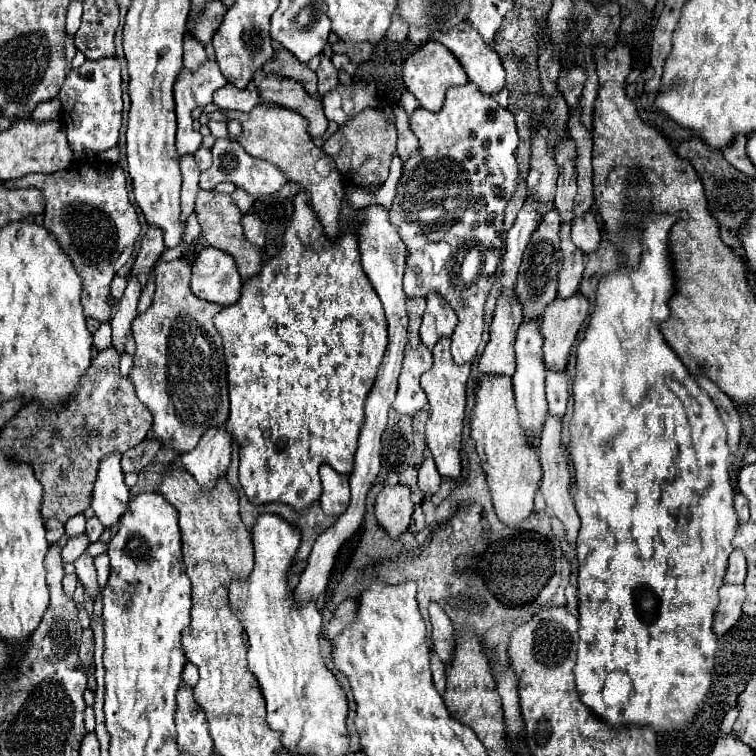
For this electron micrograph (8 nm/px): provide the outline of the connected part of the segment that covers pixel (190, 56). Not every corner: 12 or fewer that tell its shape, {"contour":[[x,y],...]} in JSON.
{"contour":[[193,37],[185,41],[185,69],[197,71],[207,53]]}

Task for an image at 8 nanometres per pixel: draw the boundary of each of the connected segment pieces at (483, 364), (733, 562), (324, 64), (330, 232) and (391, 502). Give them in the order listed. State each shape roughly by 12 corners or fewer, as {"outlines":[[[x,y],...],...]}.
{"outlines":[[[515,293],[497,299],[489,343],[485,373],[513,375],[513,343],[523,307]],[[735,549],[729,559],[725,583],[743,583],[747,561],[743,551]],[[329,57],[317,69],[321,97],[337,87],[337,69]],[[283,107],[231,113],[237,139],[305,187],[331,241],[343,179],[307,135],[307,119]],[[385,485],[375,517],[393,539],[407,531],[413,509],[405,485]]]}

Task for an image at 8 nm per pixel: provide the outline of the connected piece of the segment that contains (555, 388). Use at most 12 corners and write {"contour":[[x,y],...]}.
{"contour":[[547,371],[549,413],[565,415],[567,371]]}

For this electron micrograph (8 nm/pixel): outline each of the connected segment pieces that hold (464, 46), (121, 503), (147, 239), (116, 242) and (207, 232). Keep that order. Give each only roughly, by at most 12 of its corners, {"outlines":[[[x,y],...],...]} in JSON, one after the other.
{"outlines":[[[467,21],[443,43],[483,93],[505,87],[499,55]],[[121,453],[101,461],[91,499],[107,529],[117,525],[129,501]],[[149,227],[133,271],[145,287],[163,251],[163,233]],[[119,163],[3,183],[45,193],[43,227],[83,279],[87,317],[141,233]],[[199,191],[203,241],[233,255],[243,281],[263,253],[245,239],[231,195]]]}

